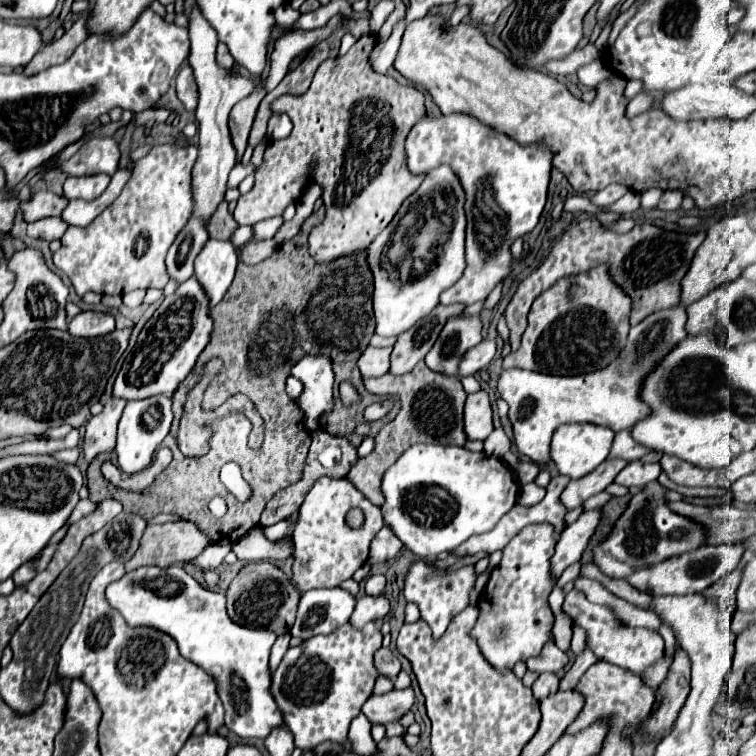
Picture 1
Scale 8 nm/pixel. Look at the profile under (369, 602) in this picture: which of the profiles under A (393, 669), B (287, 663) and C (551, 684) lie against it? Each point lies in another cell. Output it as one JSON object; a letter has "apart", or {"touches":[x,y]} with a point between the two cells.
{"A":"apart","B":{"touches":[364,624]},"C":"apart"}

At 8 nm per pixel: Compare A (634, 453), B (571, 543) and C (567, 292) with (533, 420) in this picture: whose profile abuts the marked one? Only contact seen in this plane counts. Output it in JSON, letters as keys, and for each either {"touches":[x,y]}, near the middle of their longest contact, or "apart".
{"A":{"touches":[623,429]},"B":"apart","C":{"touches":[574,374]}}

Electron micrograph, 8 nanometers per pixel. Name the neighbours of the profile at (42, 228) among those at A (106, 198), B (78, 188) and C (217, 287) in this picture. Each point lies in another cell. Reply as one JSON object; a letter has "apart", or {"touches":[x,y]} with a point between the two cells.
{"A":{"touches":[64,221]},"B":"apart","C":"apart"}

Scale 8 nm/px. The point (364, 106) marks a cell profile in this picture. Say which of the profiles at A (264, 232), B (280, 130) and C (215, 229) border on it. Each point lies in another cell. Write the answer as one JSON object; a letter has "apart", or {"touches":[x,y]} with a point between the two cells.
{"A":{"touches":[266,218]},"B":{"touches":[291,125]},"C":{"touches":[235,220]}}

